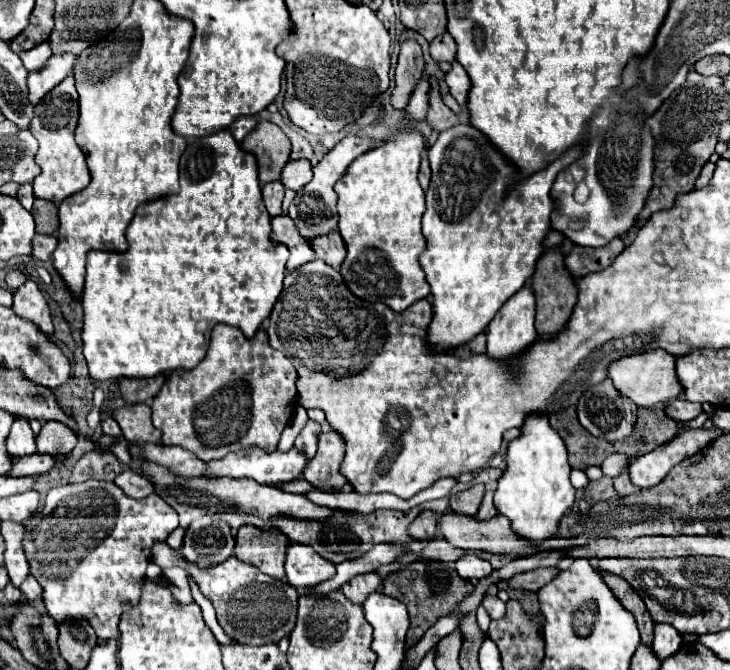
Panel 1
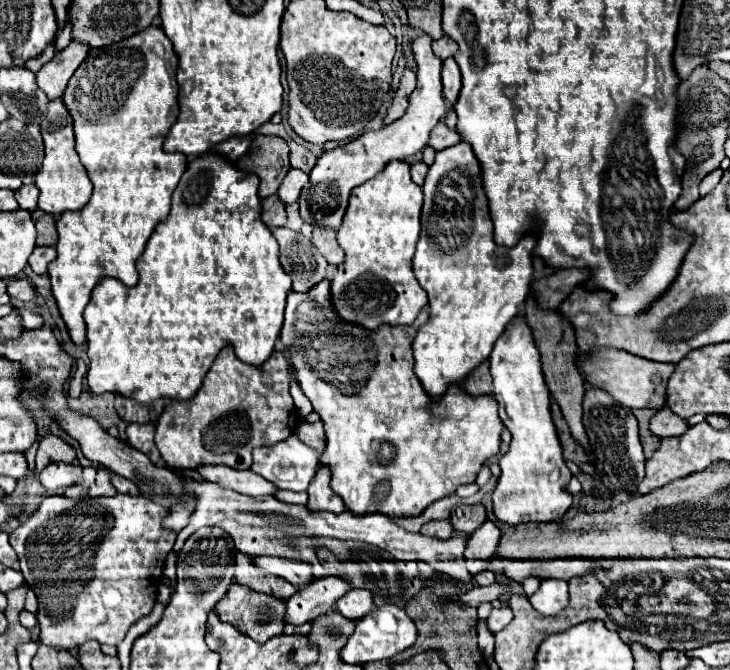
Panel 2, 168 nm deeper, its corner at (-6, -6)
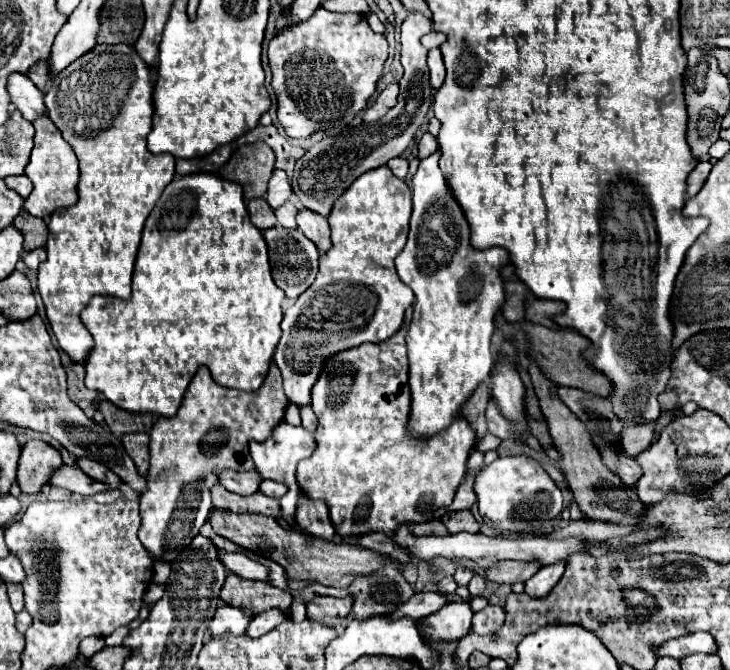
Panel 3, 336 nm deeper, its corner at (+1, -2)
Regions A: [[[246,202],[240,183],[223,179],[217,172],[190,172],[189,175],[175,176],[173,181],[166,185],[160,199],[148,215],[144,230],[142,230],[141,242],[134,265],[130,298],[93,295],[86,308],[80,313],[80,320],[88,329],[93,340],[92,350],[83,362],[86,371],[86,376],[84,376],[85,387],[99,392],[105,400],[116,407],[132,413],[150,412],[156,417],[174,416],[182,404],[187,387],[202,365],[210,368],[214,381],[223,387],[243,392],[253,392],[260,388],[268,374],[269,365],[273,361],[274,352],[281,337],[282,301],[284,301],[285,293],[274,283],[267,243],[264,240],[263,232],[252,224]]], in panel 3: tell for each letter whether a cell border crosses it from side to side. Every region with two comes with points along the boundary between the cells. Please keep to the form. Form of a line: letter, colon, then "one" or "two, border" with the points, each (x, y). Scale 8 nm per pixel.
A: one

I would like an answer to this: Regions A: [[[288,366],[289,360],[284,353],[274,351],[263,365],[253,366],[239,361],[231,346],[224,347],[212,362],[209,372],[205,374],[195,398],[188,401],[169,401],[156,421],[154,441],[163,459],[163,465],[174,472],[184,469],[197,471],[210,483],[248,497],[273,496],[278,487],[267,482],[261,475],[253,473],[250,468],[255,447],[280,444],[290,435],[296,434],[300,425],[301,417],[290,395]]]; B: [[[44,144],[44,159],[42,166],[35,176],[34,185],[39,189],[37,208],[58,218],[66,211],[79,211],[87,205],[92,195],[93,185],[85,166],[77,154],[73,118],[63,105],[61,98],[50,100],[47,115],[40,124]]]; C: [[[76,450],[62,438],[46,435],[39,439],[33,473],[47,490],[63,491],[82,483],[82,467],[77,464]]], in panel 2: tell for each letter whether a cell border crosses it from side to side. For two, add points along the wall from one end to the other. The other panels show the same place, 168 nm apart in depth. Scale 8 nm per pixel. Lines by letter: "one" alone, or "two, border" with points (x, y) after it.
A: two, border (195, 470), (204, 464), (224, 464), (233, 468), (249, 470)
B: one
C: two, border (76, 463), (51, 462), (36, 474)

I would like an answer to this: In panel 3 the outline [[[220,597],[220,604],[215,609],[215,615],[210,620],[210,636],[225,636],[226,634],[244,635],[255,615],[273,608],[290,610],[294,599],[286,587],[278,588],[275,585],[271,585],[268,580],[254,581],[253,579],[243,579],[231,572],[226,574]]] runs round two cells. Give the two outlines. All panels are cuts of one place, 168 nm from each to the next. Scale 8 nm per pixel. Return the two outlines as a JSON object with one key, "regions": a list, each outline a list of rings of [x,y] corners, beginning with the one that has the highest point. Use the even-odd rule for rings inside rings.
{"regions":[[[[231,572],[226,574],[220,597],[235,607],[249,609],[254,616],[273,608],[290,610],[294,599],[286,587],[278,588],[268,580],[243,579]]],[[[220,601],[218,608],[215,609],[215,615],[210,620],[209,635],[244,635],[252,619],[254,619],[254,614],[249,609]]]]}

